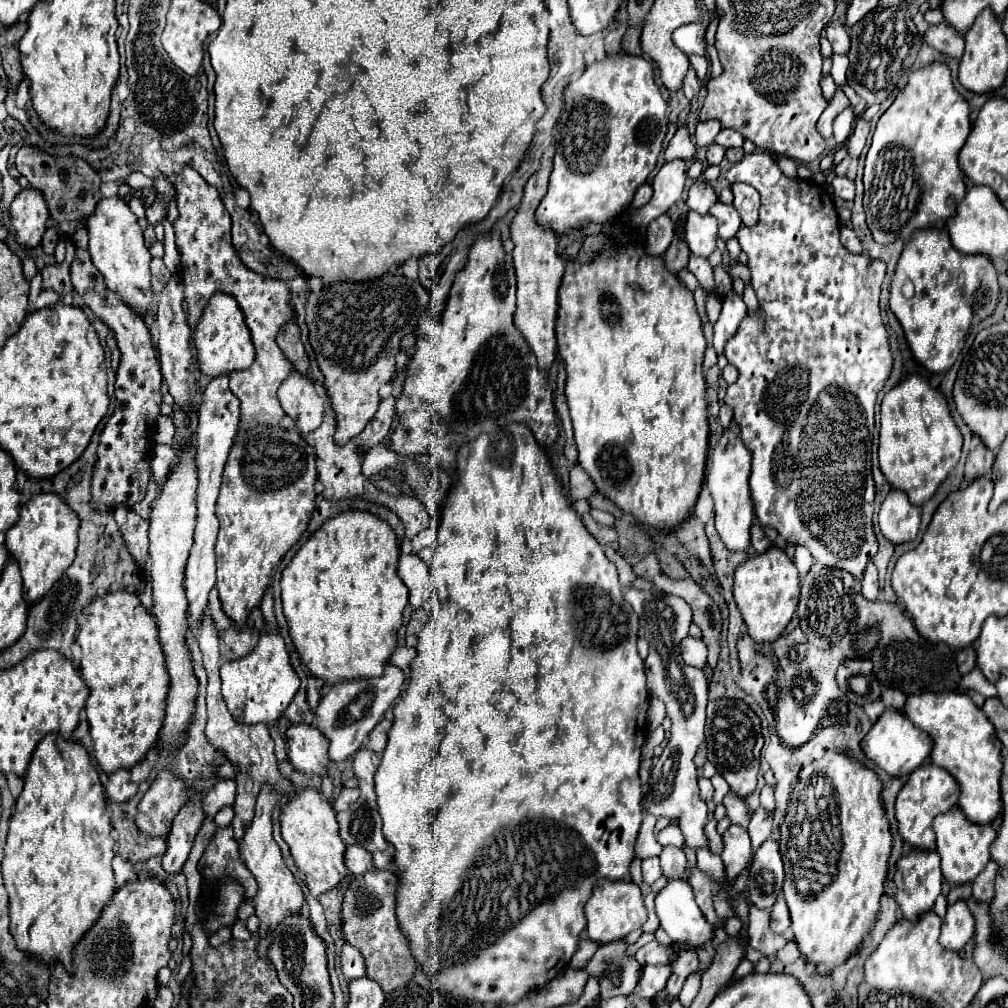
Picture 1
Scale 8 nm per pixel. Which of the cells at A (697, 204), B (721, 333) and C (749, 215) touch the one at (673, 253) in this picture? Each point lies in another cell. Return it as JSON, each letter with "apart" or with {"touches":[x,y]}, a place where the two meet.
{"A":"apart","B":"apart","C":"apart"}

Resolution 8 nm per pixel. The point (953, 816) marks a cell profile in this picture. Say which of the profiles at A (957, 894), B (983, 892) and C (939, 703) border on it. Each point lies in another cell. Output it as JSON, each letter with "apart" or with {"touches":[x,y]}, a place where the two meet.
{"A":{"touches":[961,884]},"B":{"touches":[980,871]},"C":{"touches":[969,818]}}

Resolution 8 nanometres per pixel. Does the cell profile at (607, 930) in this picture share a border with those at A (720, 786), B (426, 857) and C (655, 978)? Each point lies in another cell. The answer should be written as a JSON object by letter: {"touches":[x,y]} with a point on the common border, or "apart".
{"A":"apart","B":{"touches":[612,879]},"C":"apart"}

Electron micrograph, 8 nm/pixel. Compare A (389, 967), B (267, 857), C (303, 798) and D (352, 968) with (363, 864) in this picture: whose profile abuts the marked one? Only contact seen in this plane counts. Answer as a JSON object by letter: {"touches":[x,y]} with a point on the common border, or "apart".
{"A":{"touches":[364,874]},"B":"apart","C":{"touches":[346,863]},"D":"apart"}

